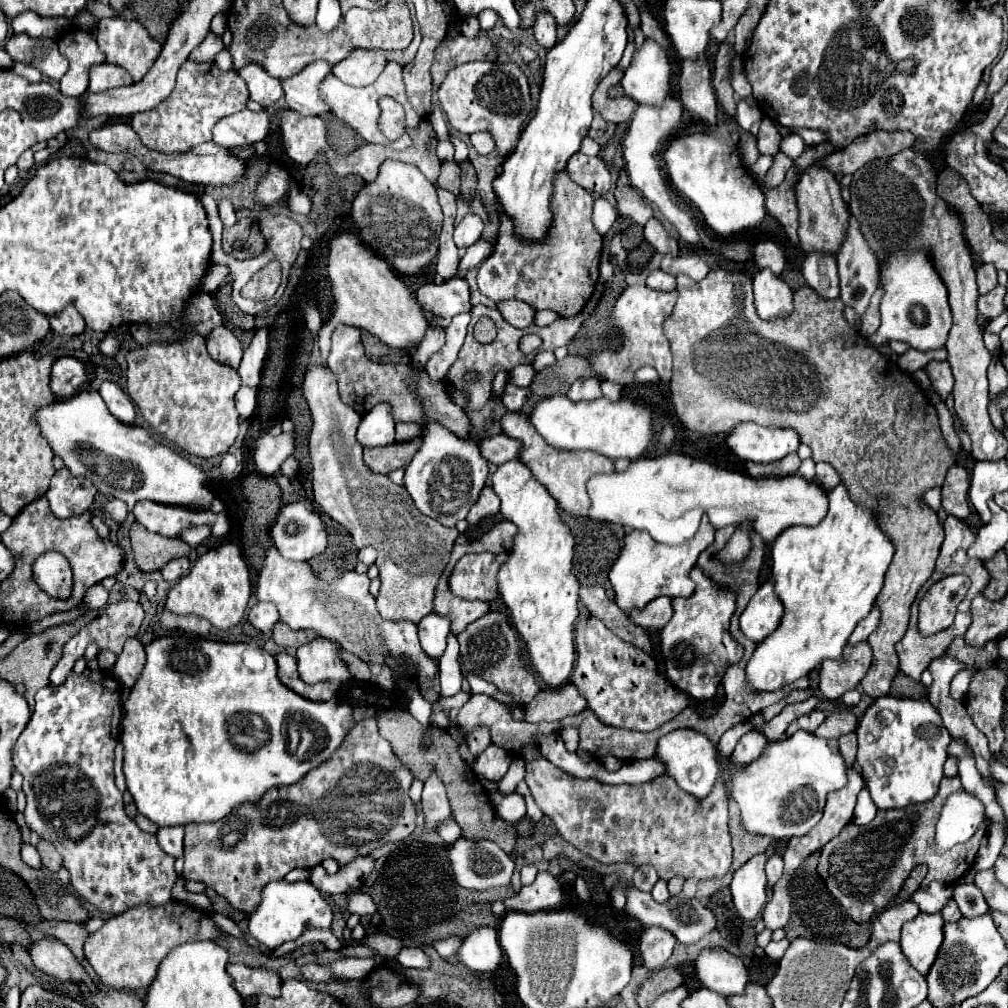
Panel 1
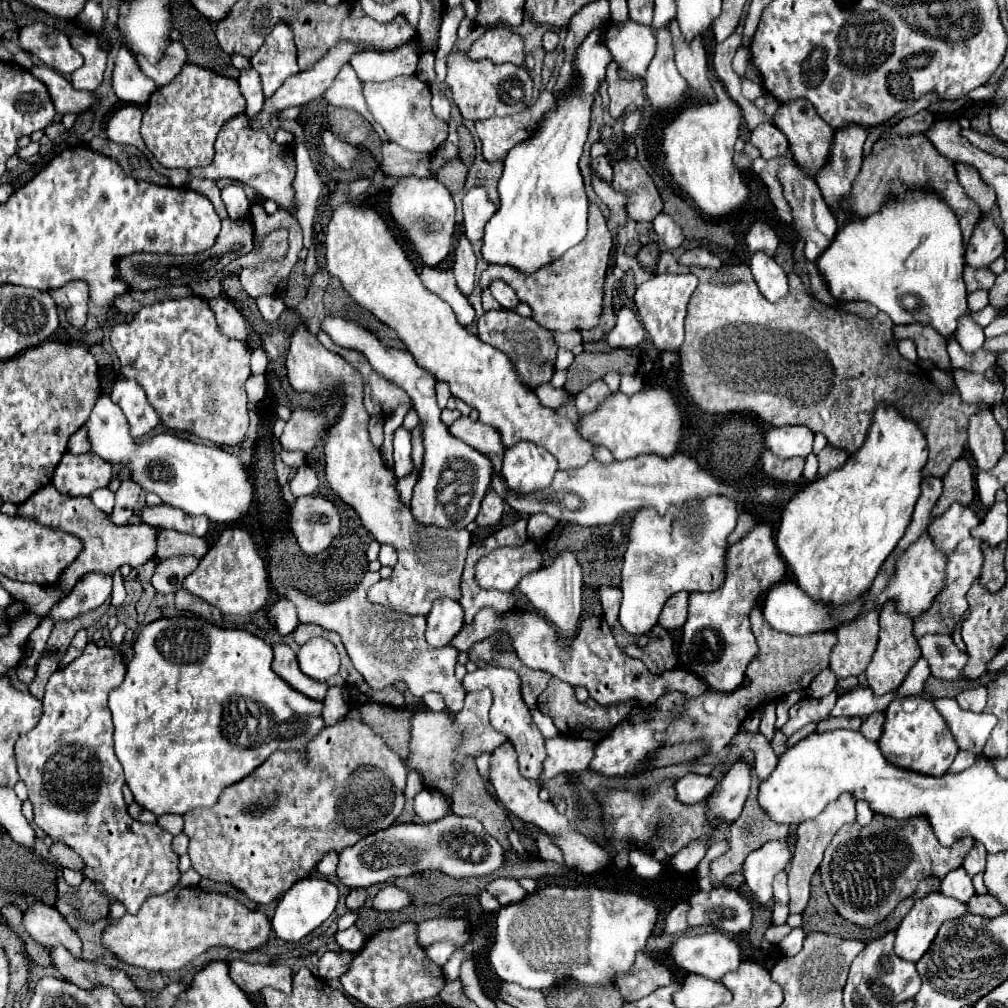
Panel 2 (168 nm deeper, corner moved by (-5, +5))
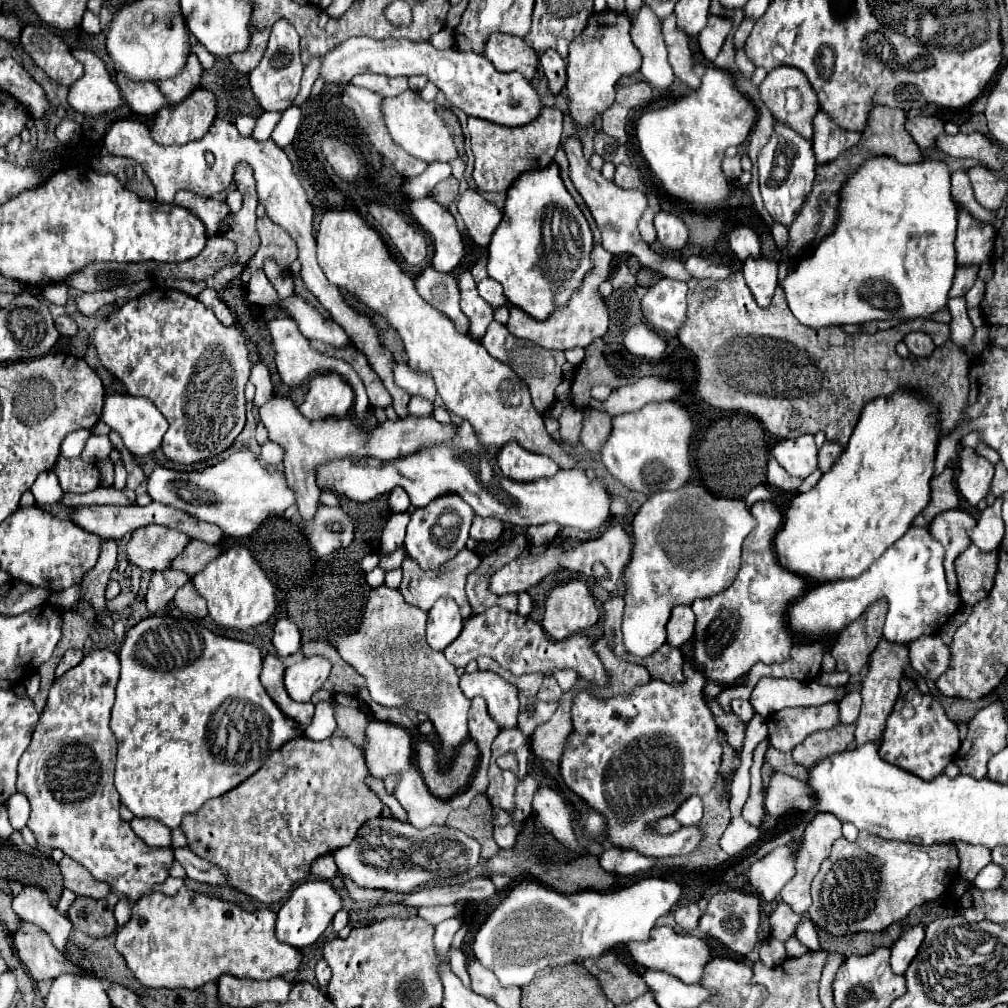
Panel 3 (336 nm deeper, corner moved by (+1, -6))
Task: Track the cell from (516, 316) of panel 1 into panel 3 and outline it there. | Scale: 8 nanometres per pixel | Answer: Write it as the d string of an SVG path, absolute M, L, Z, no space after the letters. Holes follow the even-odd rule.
M486 277L478 283L478 291L480 291L480 297L490 303L492 307L500 307L500 305L506 305L506 297L502 293L502 287L498 281Z

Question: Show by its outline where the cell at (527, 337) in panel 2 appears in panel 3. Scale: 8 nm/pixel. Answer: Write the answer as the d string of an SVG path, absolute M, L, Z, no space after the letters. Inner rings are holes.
M492 321L486 329L486 335L482 337L482 345L484 349L498 361L506 363L508 367L512 367L516 371L518 377L522 377L522 381L528 385L530 395L532 395L532 403L534 407L542 413L550 403L554 403L554 389L556 385L562 381L562 365L566 363L564 351L548 351L544 347L538 347L536 343L530 343L526 339L518 339L514 335L510 335L508 327Z

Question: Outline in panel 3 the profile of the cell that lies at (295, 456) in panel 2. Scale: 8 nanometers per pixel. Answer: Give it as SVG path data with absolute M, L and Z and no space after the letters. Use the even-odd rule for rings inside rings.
M268 441L268 443L264 443L264 445L262 445L262 459L264 459L268 465L272 465L272 467L282 469L284 451L282 451L282 447L278 447L276 443Z

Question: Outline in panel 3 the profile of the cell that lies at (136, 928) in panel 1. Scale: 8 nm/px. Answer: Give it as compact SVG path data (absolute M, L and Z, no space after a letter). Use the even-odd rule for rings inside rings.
M188 887L176 895L152 893L134 905L130 921L118 929L116 951L146 987L196 989L222 973L250 979L274 979L300 965L300 951L274 937L276 913L262 909L248 913L236 903L210 899Z

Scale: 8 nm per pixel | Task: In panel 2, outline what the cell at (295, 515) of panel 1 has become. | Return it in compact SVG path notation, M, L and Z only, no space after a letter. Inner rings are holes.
M322 494L302 496L292 508L290 528L304 554L318 554L338 536L340 512Z

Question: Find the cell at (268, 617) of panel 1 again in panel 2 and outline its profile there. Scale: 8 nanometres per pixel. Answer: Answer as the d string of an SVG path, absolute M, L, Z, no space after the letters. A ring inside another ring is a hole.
M278 600L272 608L270 608L270 614L274 614L274 620L276 620L276 628L282 636L288 636L296 630L296 626L300 624L298 620L298 612L296 612L296 606L290 602L290 600Z

